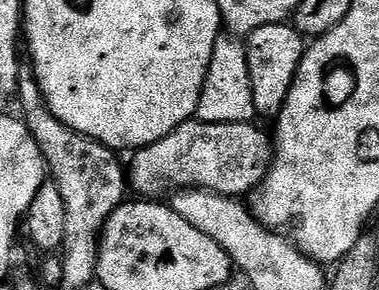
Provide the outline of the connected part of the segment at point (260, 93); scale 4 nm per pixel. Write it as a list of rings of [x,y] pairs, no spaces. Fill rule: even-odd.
[[[292,23],[259,26],[244,41],[246,48],[247,70],[250,71],[251,92],[254,94],[254,110],[258,117],[266,116],[269,122],[276,121],[277,115],[283,110],[283,102],[287,102],[287,94],[291,94],[291,86],[295,82],[295,74],[305,57],[306,37],[297,31]]]

